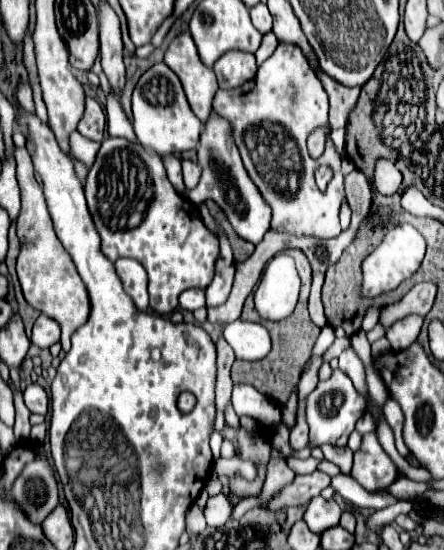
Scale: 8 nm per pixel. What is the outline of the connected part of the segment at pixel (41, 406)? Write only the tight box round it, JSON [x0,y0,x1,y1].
[23,384,49,414]

